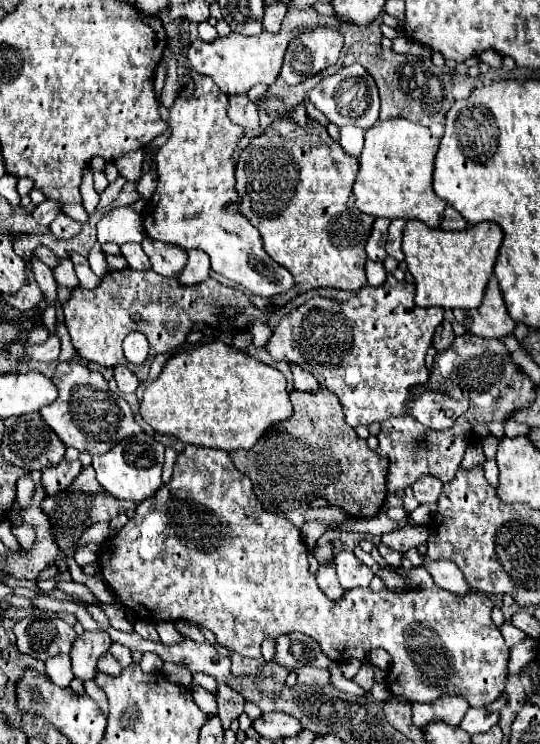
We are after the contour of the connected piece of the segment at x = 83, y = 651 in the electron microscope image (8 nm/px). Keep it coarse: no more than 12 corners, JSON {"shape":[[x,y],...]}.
{"shape":[[84,631],[70,651],[74,677],[94,679],[110,649],[106,631]]}

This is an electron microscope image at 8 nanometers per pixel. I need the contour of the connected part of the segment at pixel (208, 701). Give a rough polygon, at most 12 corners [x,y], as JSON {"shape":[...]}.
{"shape":[[192,685],[192,697],[204,713],[216,713],[216,697],[200,685]]}

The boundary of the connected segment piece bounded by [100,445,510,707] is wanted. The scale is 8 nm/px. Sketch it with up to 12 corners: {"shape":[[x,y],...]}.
{"shape":[[226,451],[174,475],[100,549],[138,619],[260,657],[392,657],[410,703],[486,707],[510,651],[488,595],[328,599],[300,531]]}

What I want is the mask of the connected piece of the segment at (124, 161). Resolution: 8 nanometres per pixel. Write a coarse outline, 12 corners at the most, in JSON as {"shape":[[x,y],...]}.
{"shape":[[144,151],[116,159],[118,173],[128,181],[140,179]]}

